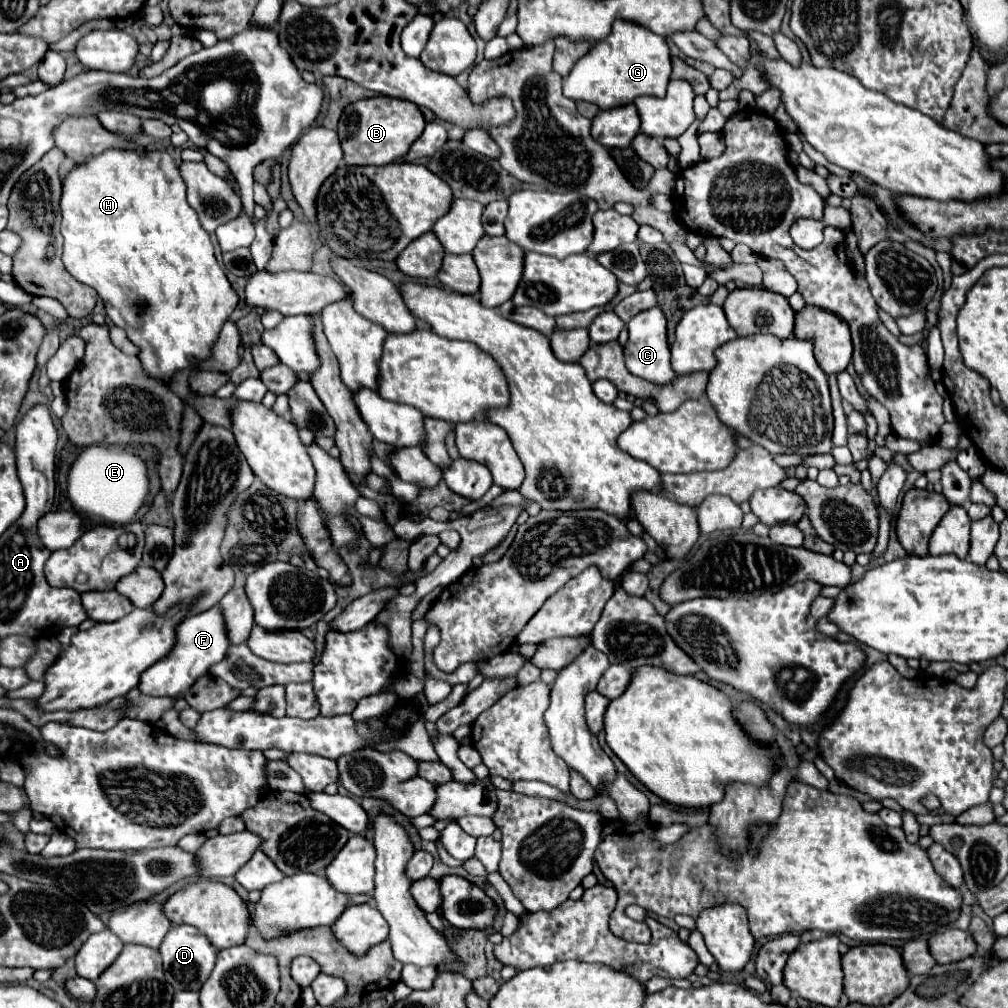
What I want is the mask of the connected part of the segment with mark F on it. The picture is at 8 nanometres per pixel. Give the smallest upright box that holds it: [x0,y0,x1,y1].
[137,605,229,697]

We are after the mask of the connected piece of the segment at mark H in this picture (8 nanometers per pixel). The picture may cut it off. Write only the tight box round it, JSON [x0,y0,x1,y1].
[61,149,239,385]

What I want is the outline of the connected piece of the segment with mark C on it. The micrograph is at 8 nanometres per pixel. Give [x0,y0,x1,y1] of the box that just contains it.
[623,307,677,385]

